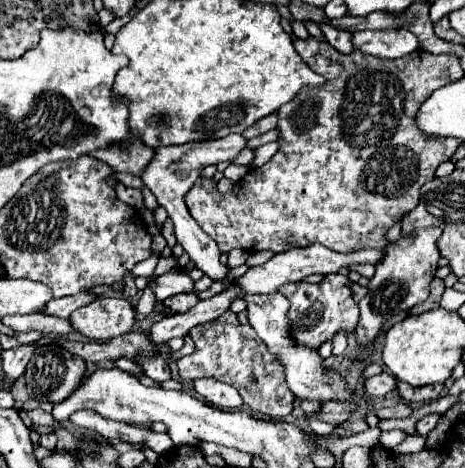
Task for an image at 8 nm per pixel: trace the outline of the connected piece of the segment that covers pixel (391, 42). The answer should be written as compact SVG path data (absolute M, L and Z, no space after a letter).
M405 29L397 31L357 31L353 35L353 45L357 49L363 49L363 53L369 53L373 57L383 59L397 59L403 55L413 53L419 47L419 41L413 33Z

